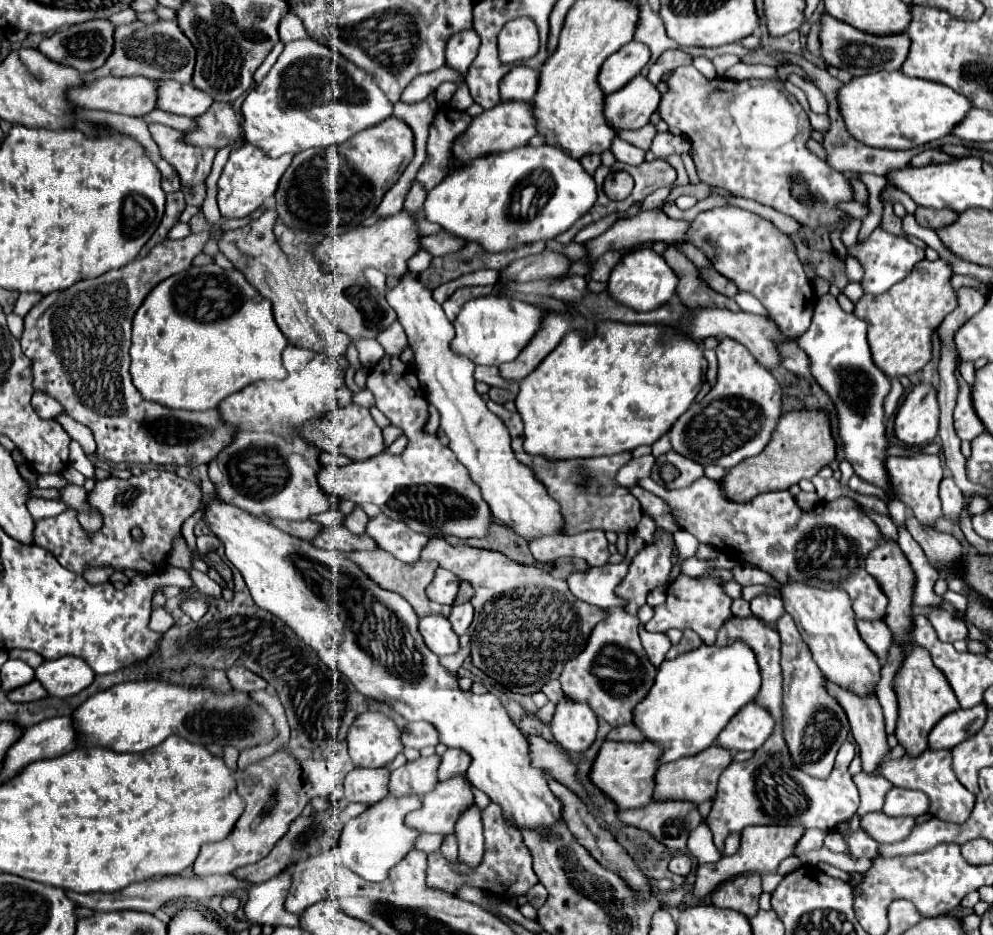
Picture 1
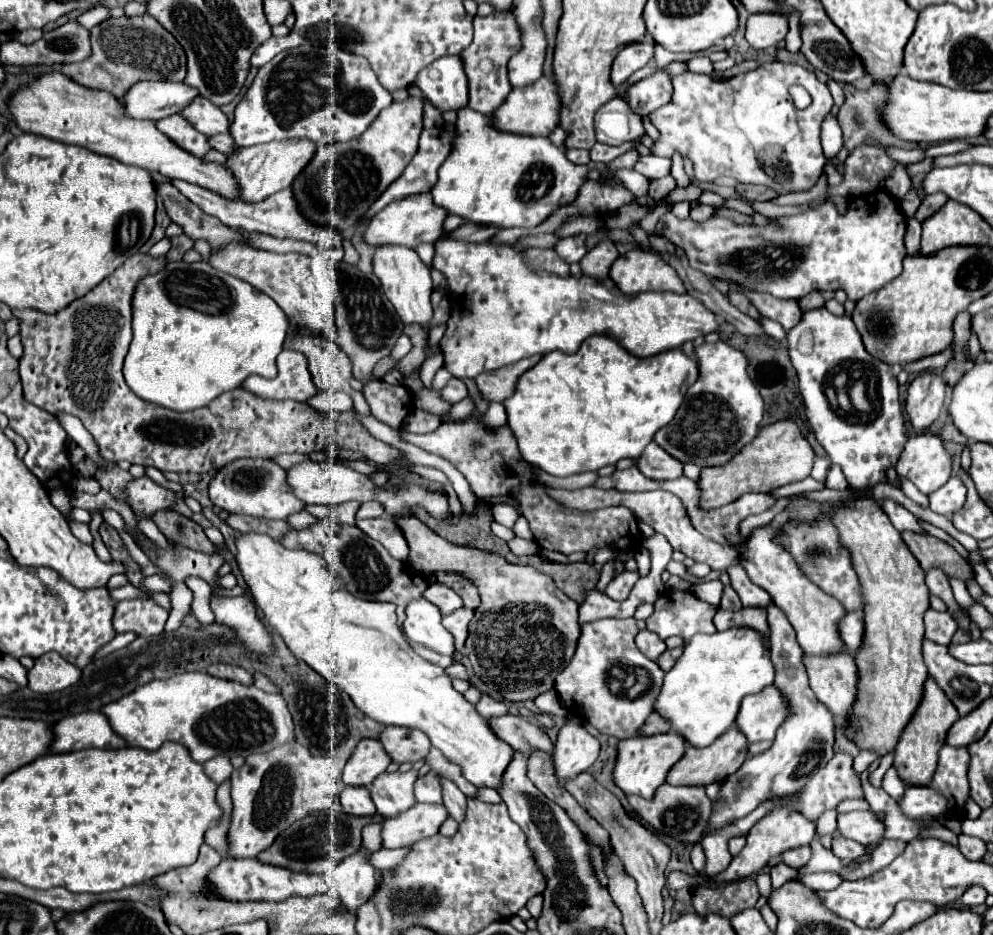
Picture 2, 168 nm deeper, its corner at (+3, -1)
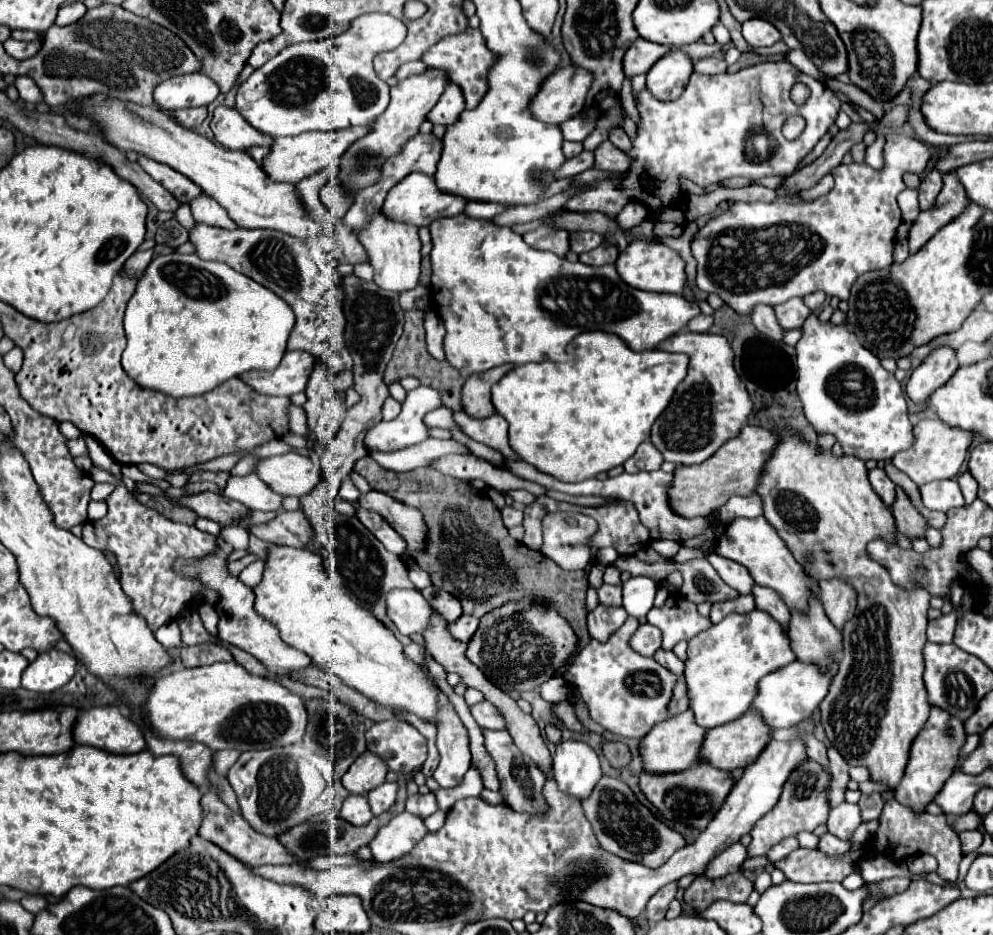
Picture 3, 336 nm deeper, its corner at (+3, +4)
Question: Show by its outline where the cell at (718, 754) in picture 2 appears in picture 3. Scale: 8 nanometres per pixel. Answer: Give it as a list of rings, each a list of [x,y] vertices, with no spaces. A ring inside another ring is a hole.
[[[750,709],[746,711],[746,715],[738,717],[736,721],[730,721],[726,725],[720,725],[720,727],[714,727],[712,731],[706,733],[704,737],[704,743],[700,747],[700,757],[698,757],[698,763],[710,763],[722,771],[734,771],[738,767],[746,767],[750,765],[758,753],[766,747],[766,743],[770,741],[770,727],[760,719],[760,715]]]

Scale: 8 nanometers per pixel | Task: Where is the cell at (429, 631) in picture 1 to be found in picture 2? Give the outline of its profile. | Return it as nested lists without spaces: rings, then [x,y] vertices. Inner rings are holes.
[[[426,598],[408,602],[404,634],[410,642],[418,642],[434,652],[448,654],[448,656],[452,656],[454,652],[454,638],[442,626],[440,610]]]

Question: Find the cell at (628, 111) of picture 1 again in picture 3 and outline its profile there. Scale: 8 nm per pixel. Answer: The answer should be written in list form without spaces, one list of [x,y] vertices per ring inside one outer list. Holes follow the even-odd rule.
[[[670,51],[648,71],[646,89],[656,99],[674,101],[682,95],[690,73],[692,73],[690,57],[682,51]]]

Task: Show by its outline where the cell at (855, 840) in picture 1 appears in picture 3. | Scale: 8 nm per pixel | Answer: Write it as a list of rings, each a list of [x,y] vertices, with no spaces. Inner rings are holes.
[[[824,833],[820,837],[820,845],[818,845],[818,851],[826,853],[826,855],[842,855],[850,849],[850,841],[842,841],[830,833]]]

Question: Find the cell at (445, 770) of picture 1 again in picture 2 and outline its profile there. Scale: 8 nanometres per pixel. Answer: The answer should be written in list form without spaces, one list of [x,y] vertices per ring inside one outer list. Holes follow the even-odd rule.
[[[432,772],[420,778],[414,784],[414,798],[416,802],[424,804],[442,804],[442,788],[440,788],[440,776],[434,776]]]

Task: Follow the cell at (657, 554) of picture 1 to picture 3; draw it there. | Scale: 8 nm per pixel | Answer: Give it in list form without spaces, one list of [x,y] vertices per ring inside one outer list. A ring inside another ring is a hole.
[[[602,585],[598,589],[598,601],[604,605],[622,605],[622,587],[620,585]]]

